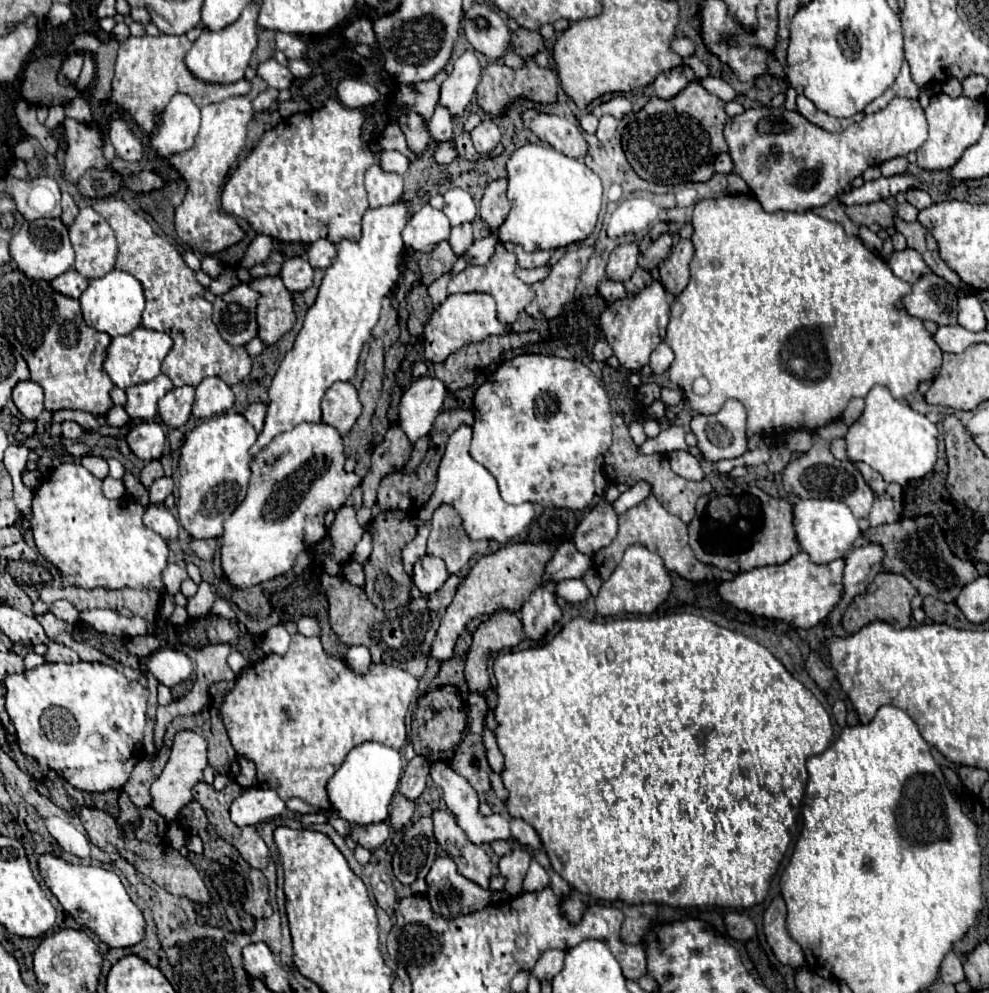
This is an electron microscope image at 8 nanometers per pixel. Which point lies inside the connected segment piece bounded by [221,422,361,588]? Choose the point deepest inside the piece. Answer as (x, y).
(298, 482)

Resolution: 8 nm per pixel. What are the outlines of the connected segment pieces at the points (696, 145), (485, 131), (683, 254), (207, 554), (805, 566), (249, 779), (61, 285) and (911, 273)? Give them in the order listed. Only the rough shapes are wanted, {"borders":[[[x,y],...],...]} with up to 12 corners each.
{"borders":[[[691,82],[625,128],[643,180],[707,182],[725,102]],[[483,120],[471,130],[473,146],[489,154],[501,138],[493,120]],[[679,240],[661,264],[663,288],[679,296],[689,282],[693,244]],[[191,538],[191,548],[201,560],[213,560],[217,540]],[[799,552],[737,574],[719,596],[799,628],[827,620],[843,568]],[[237,758],[231,766],[235,782],[243,788],[255,784],[251,760]],[[77,270],[57,276],[51,286],[69,298],[79,298],[89,280]],[[905,248],[889,260],[893,274],[909,284],[929,268],[917,250]]]}

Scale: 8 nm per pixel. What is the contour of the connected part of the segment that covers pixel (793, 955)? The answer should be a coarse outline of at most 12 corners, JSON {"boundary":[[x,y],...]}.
{"boundary":[[773,898],[763,930],[781,964],[805,964],[801,946],[791,938],[785,902]]}

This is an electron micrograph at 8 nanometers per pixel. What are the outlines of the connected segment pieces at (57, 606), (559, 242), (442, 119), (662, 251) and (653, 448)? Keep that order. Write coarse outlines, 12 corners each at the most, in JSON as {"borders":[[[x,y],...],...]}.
{"borders":[[[57,600],[51,612],[67,624],[77,624],[77,608]],[[525,144],[507,160],[497,236],[525,252],[593,234],[601,180],[583,160]],[[435,108],[429,134],[437,142],[453,138],[447,108]],[[661,234],[639,258],[655,270],[671,252],[671,236]],[[673,424],[645,440],[641,452],[671,454],[687,450],[683,426]]]}

